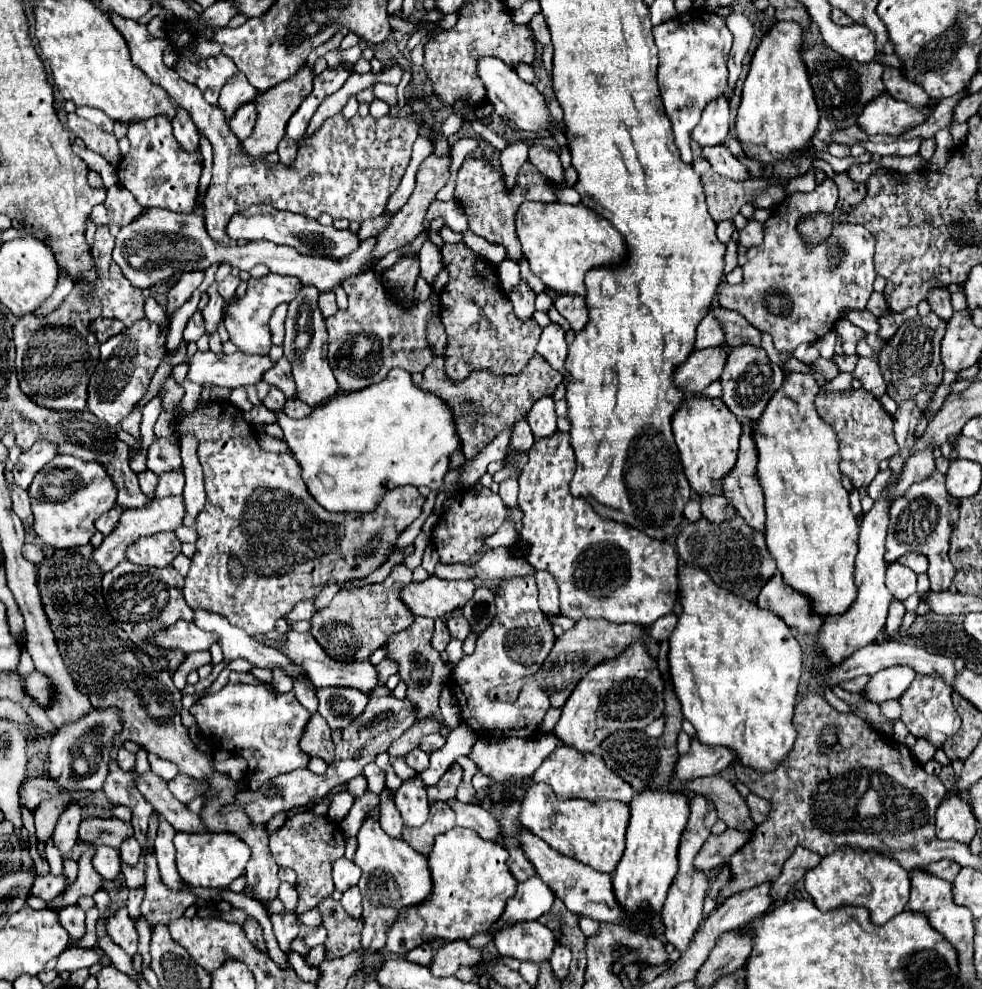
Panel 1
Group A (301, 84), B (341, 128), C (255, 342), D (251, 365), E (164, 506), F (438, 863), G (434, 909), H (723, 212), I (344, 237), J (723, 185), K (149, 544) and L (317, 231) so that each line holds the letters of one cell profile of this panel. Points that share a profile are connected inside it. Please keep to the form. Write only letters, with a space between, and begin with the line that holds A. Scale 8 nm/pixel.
A
B
C
D
E
F G
H J
I L
K

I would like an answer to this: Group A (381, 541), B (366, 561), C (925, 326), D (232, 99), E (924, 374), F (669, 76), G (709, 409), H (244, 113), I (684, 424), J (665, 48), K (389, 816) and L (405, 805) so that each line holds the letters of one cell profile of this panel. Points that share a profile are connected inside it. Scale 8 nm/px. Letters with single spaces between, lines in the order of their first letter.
A B
C E
D
F J
G I
H
K
L

